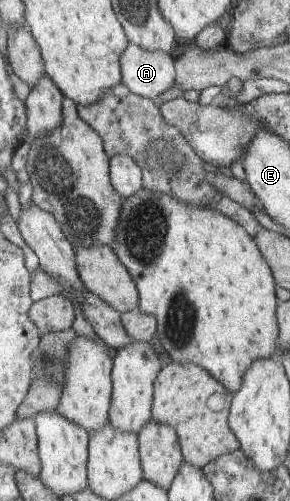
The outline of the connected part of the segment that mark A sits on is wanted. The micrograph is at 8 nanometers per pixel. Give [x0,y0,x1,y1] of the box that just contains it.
[120,43,175,103]

